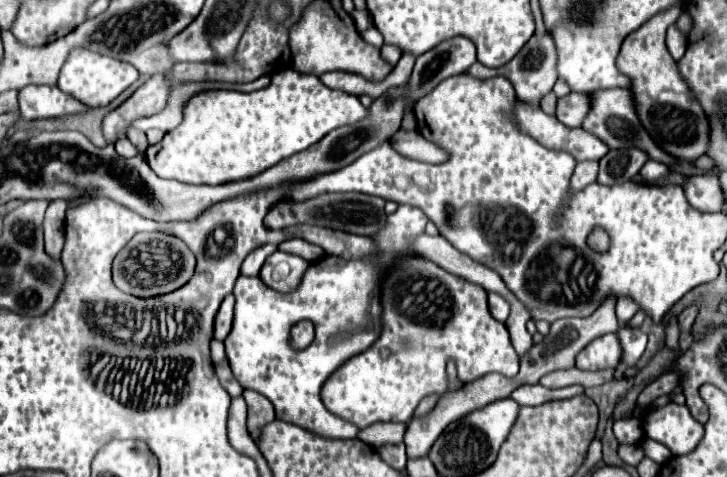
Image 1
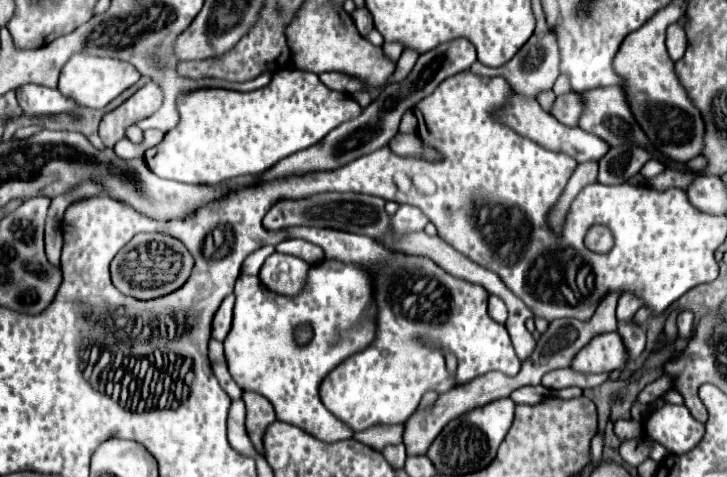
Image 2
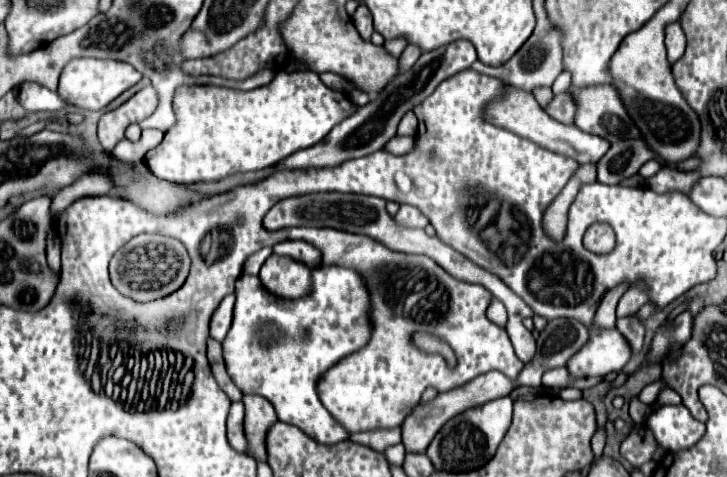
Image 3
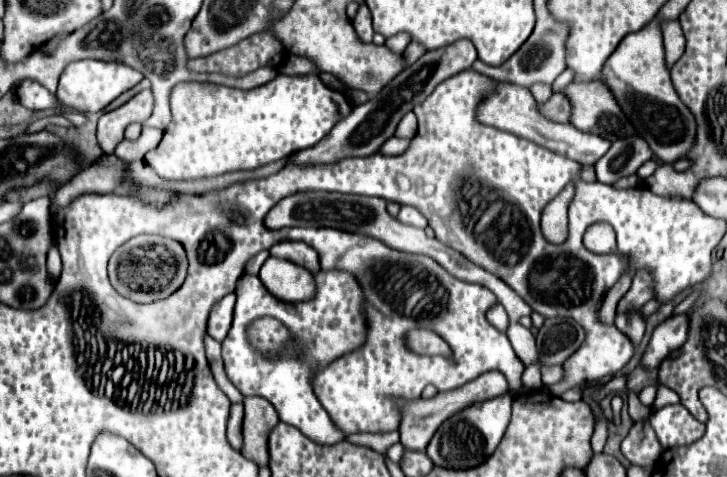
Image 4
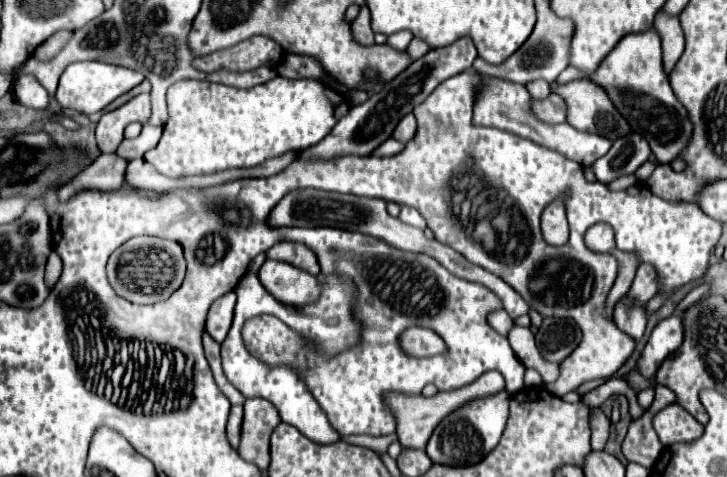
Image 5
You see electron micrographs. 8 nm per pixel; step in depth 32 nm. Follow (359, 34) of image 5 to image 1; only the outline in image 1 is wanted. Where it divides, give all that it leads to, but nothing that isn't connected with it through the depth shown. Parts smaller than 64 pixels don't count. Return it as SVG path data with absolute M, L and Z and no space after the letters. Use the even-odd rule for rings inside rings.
M354 10L354 12L352 12L352 18L354 18L354 22L356 22L358 32L364 32L364 30L368 30L368 28L372 26L372 18L370 18L370 14L368 14L366 10L364 10L364 12Z

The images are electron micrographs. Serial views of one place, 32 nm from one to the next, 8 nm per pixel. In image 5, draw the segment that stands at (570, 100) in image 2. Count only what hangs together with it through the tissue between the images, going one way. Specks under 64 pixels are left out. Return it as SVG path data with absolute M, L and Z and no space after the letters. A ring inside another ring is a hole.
M552 94L548 96L548 100L534 100L534 110L536 116L548 120L548 124L558 124L558 122L566 122L568 106L560 96Z

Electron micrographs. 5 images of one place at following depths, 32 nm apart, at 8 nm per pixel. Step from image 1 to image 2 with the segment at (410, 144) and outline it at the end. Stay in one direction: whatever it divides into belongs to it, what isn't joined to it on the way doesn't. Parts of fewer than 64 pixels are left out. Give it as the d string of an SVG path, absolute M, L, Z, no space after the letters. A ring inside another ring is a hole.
M397 133L388 146L396 152L396 154L402 154L402 156L424 156L426 160L438 160L438 152L430 146L424 146L422 138L416 133L403 134Z

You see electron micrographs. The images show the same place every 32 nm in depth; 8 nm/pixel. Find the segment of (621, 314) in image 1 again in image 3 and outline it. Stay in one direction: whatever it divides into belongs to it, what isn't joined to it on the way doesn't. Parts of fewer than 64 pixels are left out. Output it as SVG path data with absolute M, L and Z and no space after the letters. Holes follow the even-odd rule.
M636 286L636 288L628 288L628 290L624 292L624 296L620 298L620 302L618 302L616 316L618 316L618 318L634 316L644 304L646 304L646 300L644 300L644 290L642 290L640 286Z

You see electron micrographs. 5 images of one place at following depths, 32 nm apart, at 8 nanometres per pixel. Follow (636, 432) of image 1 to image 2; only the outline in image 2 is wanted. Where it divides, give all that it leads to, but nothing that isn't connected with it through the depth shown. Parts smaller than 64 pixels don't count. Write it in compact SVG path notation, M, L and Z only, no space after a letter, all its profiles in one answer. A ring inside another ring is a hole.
M616 420L614 422L614 432L616 436L626 442L626 440L634 440L634 438L640 438L642 432L644 432L644 426L642 422L638 420Z

